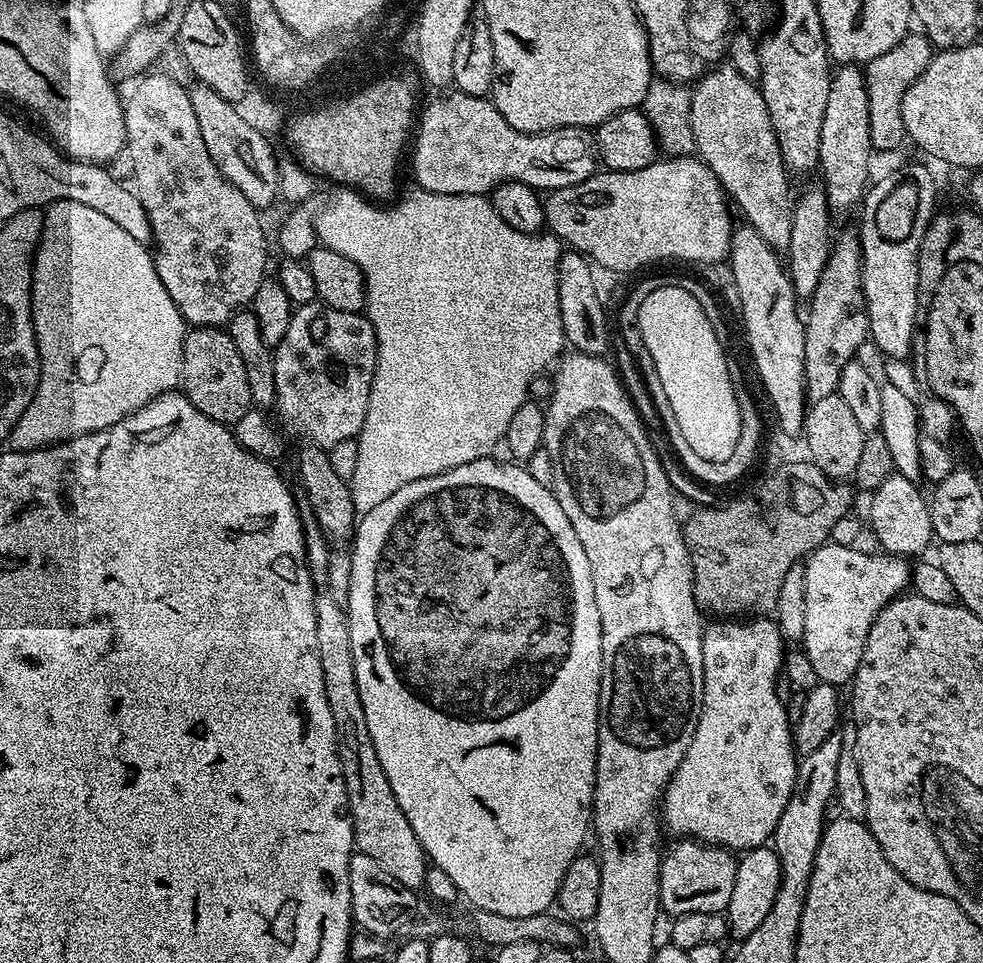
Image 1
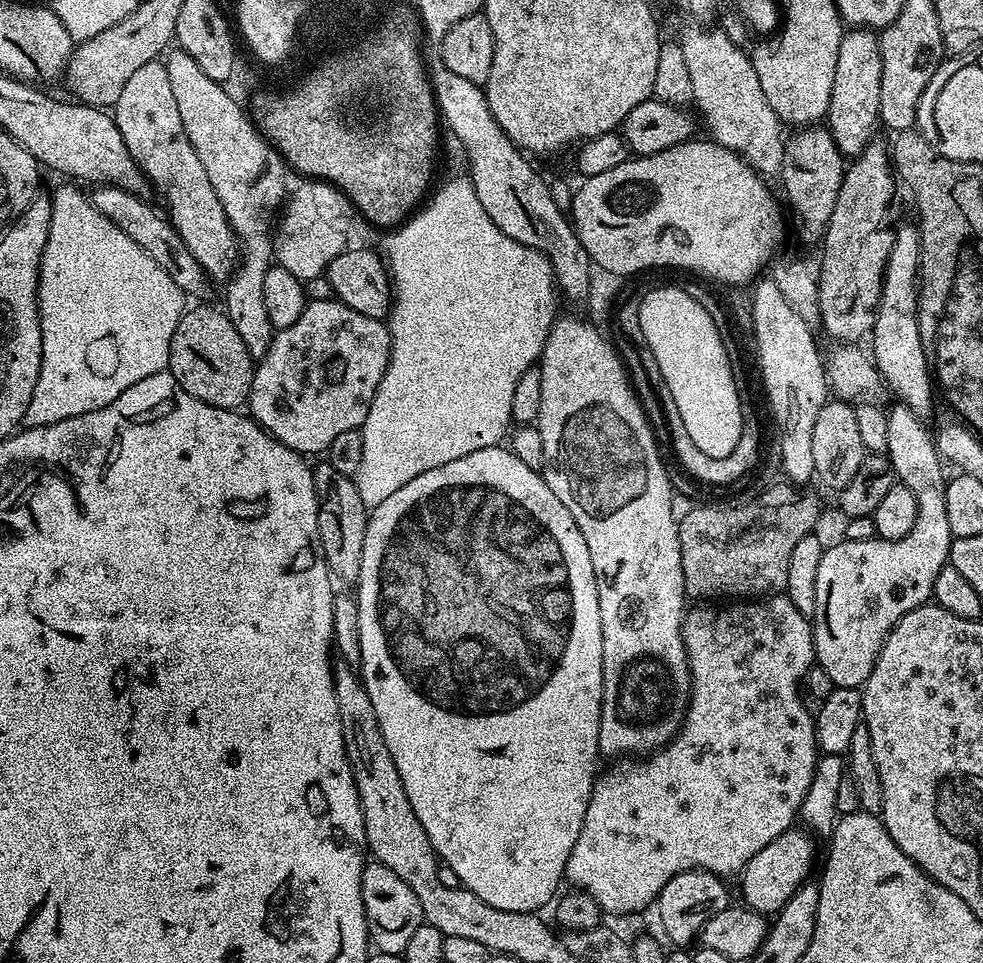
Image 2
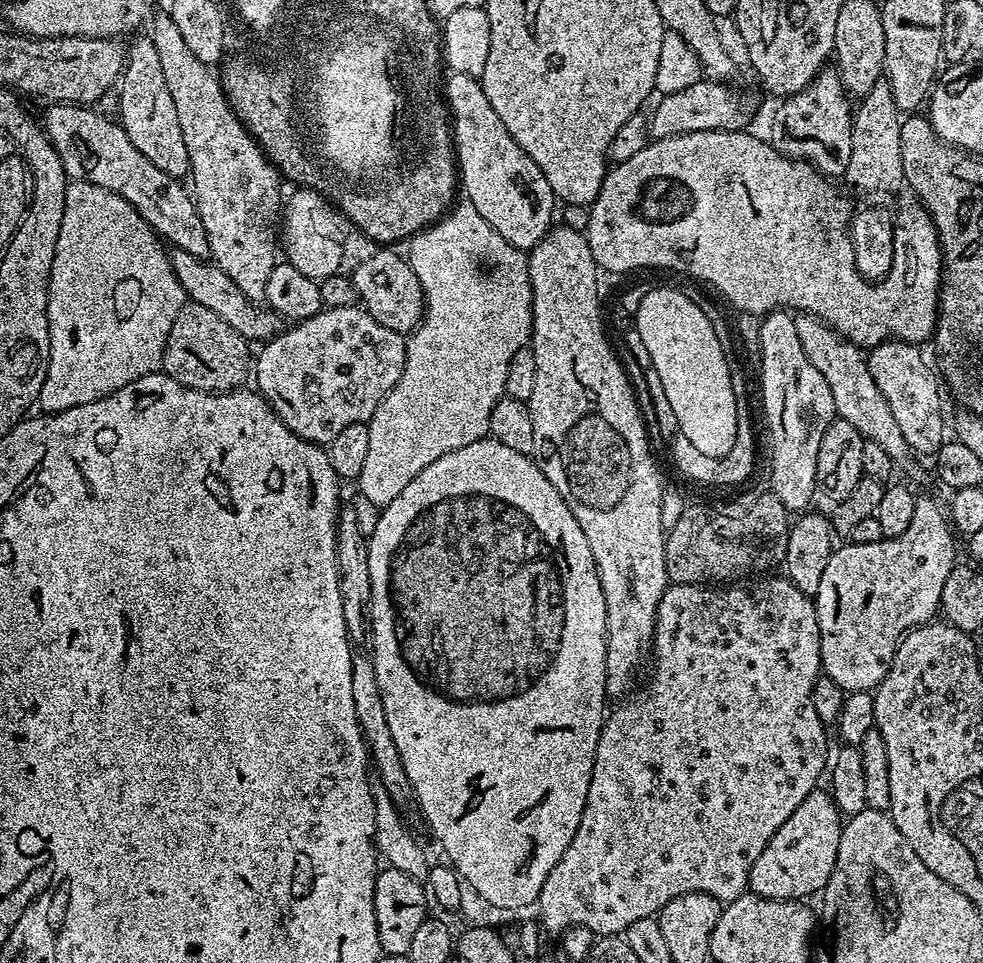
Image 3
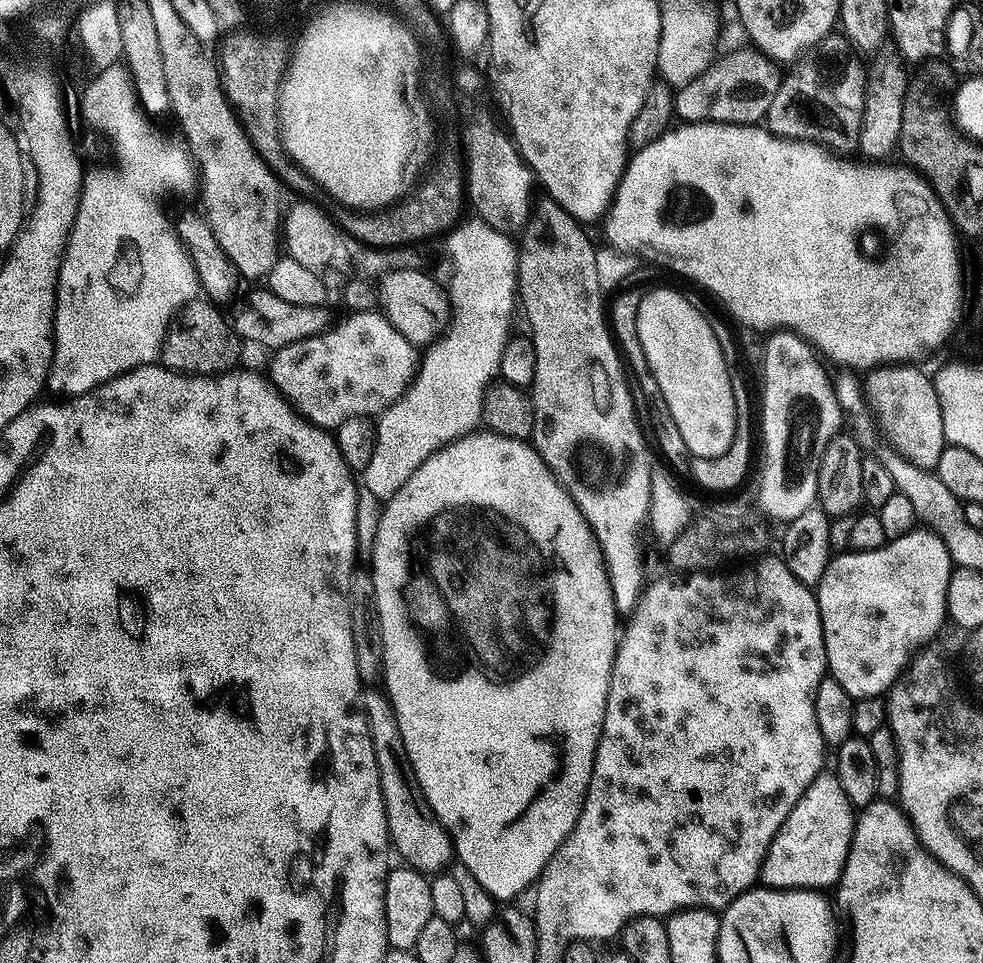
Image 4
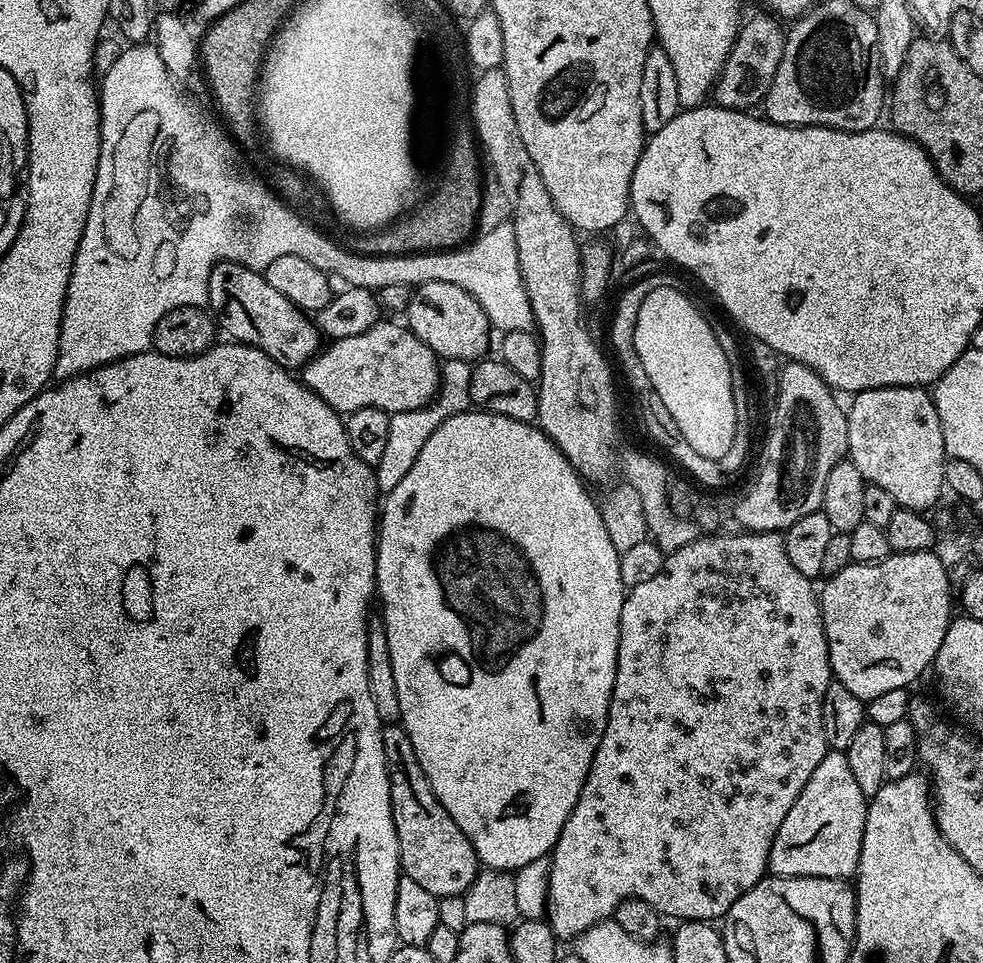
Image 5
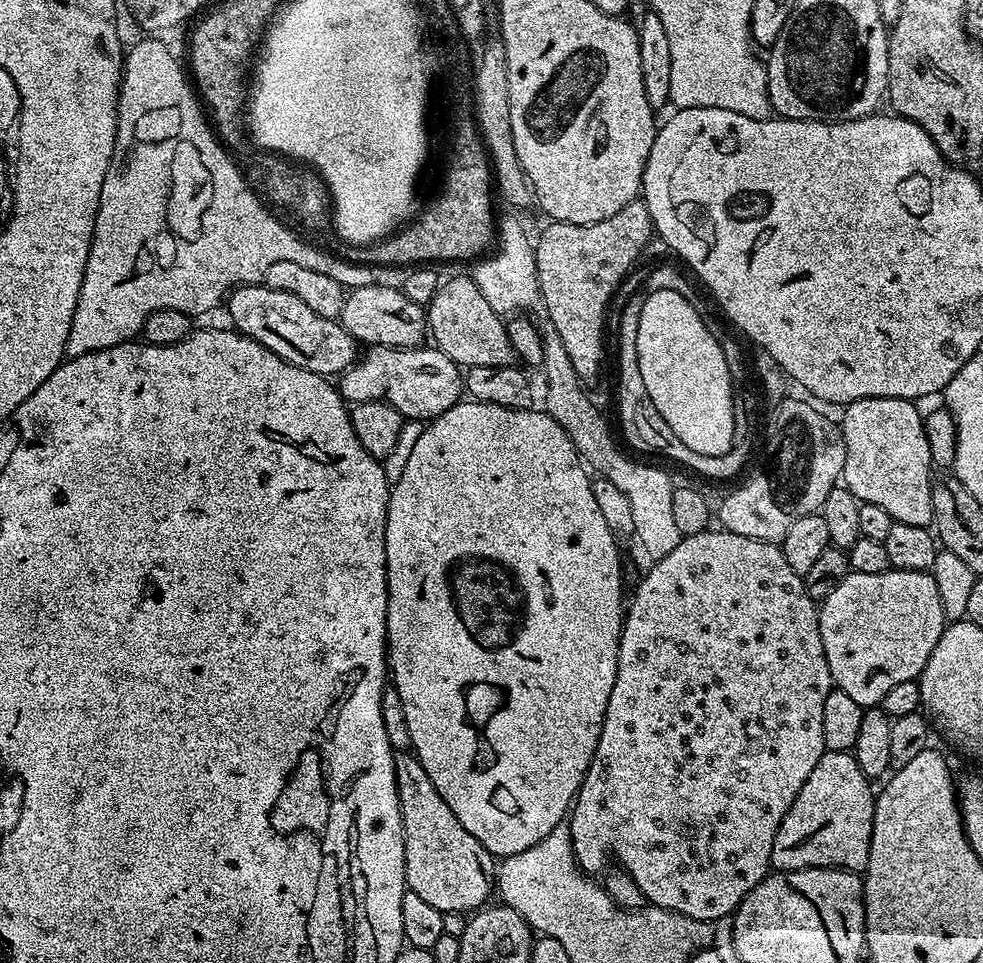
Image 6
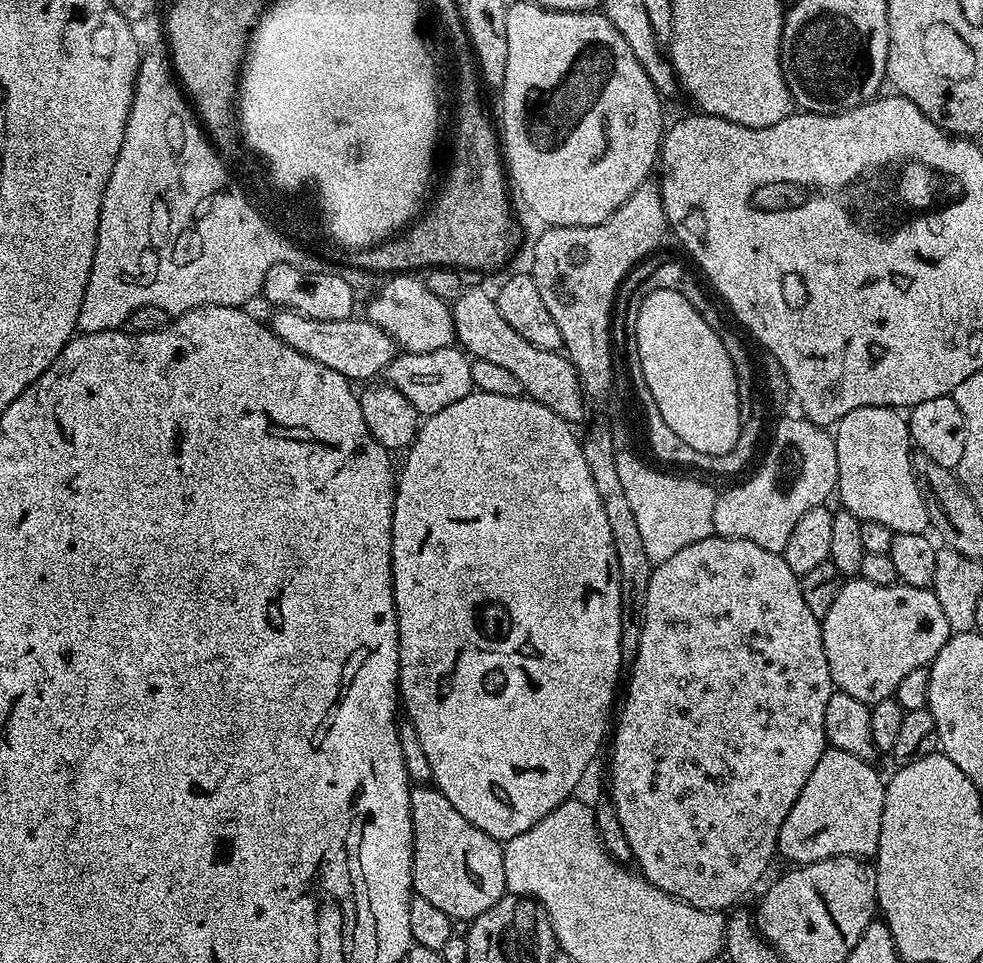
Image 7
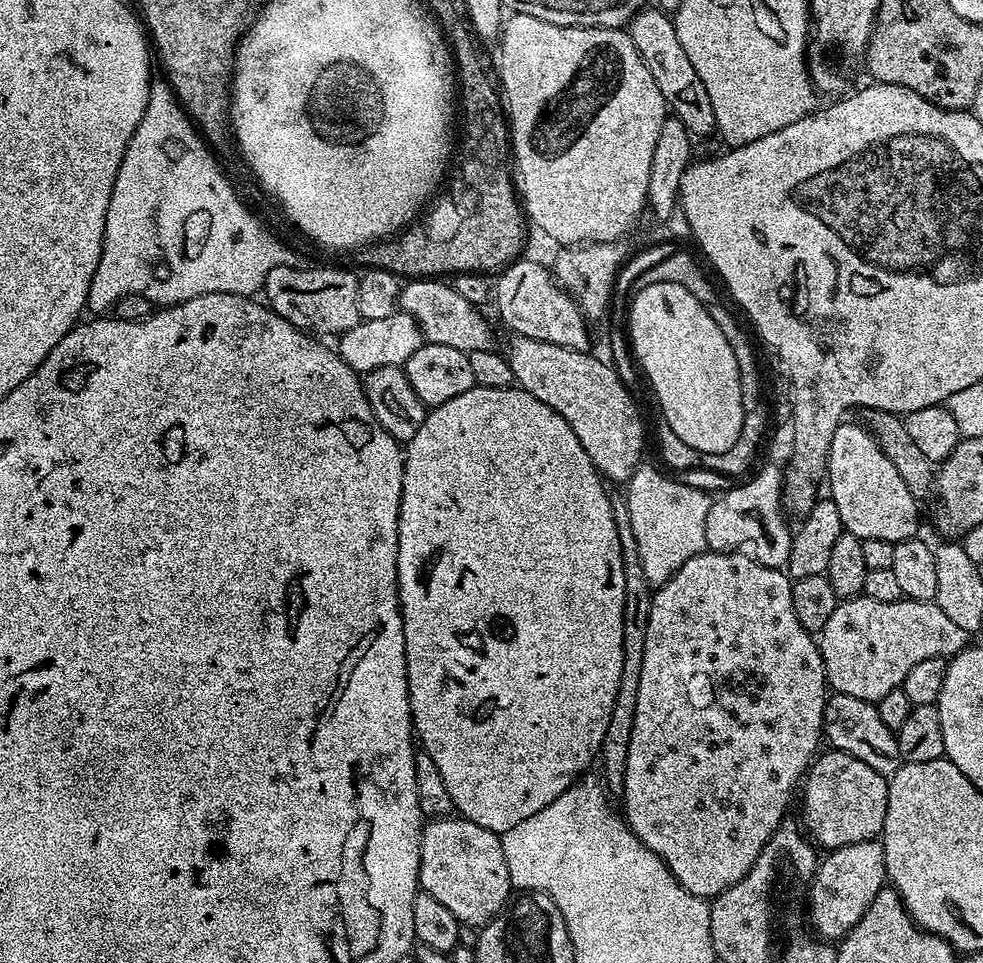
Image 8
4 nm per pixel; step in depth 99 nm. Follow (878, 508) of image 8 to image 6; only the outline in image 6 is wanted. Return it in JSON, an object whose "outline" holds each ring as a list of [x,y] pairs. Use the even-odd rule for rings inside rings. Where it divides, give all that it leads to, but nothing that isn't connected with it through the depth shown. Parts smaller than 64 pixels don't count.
{"outline":[[[862,398],[843,409],[842,431],[846,442],[846,466],[842,477],[843,487],[857,497],[861,504],[882,506],[897,524],[929,527],[932,524],[932,486],[934,463],[930,442],[924,429],[925,417],[911,400],[902,398]]]}

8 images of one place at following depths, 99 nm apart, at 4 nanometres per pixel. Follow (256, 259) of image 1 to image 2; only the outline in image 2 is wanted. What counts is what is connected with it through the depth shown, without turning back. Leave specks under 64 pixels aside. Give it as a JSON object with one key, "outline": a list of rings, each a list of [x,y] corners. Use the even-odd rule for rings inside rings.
{"outline":[[[146,62],[146,66],[140,67],[126,81],[114,106],[114,119],[126,142],[126,150],[130,150],[154,192],[156,188],[157,194],[164,199],[166,215],[182,242],[186,242],[186,250],[198,258],[213,281],[227,281],[238,263],[238,241],[228,225],[222,202],[218,202],[218,194],[214,194],[214,186],[210,186],[210,177],[194,146],[190,146],[190,138],[186,138],[182,114],[178,114],[178,101],[170,87],[170,74],[166,74],[163,62]]]}

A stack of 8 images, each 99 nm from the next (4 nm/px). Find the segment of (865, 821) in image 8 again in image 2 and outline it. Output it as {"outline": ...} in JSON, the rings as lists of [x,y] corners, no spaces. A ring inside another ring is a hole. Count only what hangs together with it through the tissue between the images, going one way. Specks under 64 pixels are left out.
{"outline":[[[789,830],[783,832],[770,846],[762,846],[750,862],[746,862],[743,872],[739,873],[740,892],[744,895],[743,903],[752,911],[761,914],[775,914],[786,902],[790,902],[792,895],[797,892],[809,879],[812,863],[816,860],[816,844],[807,831]]]}

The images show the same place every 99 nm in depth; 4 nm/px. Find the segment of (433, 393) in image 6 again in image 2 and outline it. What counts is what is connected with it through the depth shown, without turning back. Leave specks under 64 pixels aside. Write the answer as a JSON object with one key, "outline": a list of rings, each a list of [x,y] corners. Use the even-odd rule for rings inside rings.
{"outline":[[[335,298],[305,303],[302,318],[294,326],[279,329],[272,337],[270,350],[255,365],[247,411],[265,432],[295,452],[327,453],[338,434],[363,429],[370,402],[374,402],[374,394],[386,374],[391,349],[392,339],[384,320],[366,318],[366,314],[350,310],[350,306]]]}

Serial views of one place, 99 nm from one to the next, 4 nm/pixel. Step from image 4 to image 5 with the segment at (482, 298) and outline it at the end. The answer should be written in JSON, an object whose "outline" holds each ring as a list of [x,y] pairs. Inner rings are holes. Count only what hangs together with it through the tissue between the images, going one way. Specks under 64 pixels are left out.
{"outline":[[[450,360],[443,365],[440,373],[440,391],[436,393],[436,399],[424,408],[410,410],[409,412],[397,412],[390,422],[390,435],[386,437],[386,450],[382,450],[382,462],[374,465],[376,474],[376,487],[381,493],[387,494],[410,474],[410,466],[414,466],[414,458],[422,454],[422,446],[426,446],[426,438],[438,430],[438,426],[446,418],[450,418],[459,412],[469,411],[468,391],[470,390],[470,374],[472,364],[467,360]]]}

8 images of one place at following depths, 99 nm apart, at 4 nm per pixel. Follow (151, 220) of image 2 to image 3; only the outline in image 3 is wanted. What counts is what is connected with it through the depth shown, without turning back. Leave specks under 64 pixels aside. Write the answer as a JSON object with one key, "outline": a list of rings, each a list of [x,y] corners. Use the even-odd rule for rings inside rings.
{"outline":[[[175,247],[171,249],[170,259],[185,297],[191,303],[206,306],[206,310],[214,310],[214,314],[218,314],[222,322],[230,322],[230,326],[234,326],[234,330],[238,330],[238,334],[242,334],[250,342],[267,342],[280,335],[282,317],[279,313],[248,298],[242,290],[238,290],[238,286],[234,286],[234,282],[230,282],[230,274],[223,272],[217,264]]]}

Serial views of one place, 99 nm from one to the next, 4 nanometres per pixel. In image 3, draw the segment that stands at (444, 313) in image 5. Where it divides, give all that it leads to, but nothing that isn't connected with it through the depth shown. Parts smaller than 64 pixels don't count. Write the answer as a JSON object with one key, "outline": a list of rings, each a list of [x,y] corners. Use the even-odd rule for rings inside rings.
{"outline":[[[381,247],[366,261],[357,263],[351,269],[350,275],[364,311],[382,322],[382,326],[408,334],[420,325],[424,316],[424,291],[418,282],[418,274],[414,274],[414,270],[407,259],[402,258],[401,253],[399,256],[391,247]]]}

